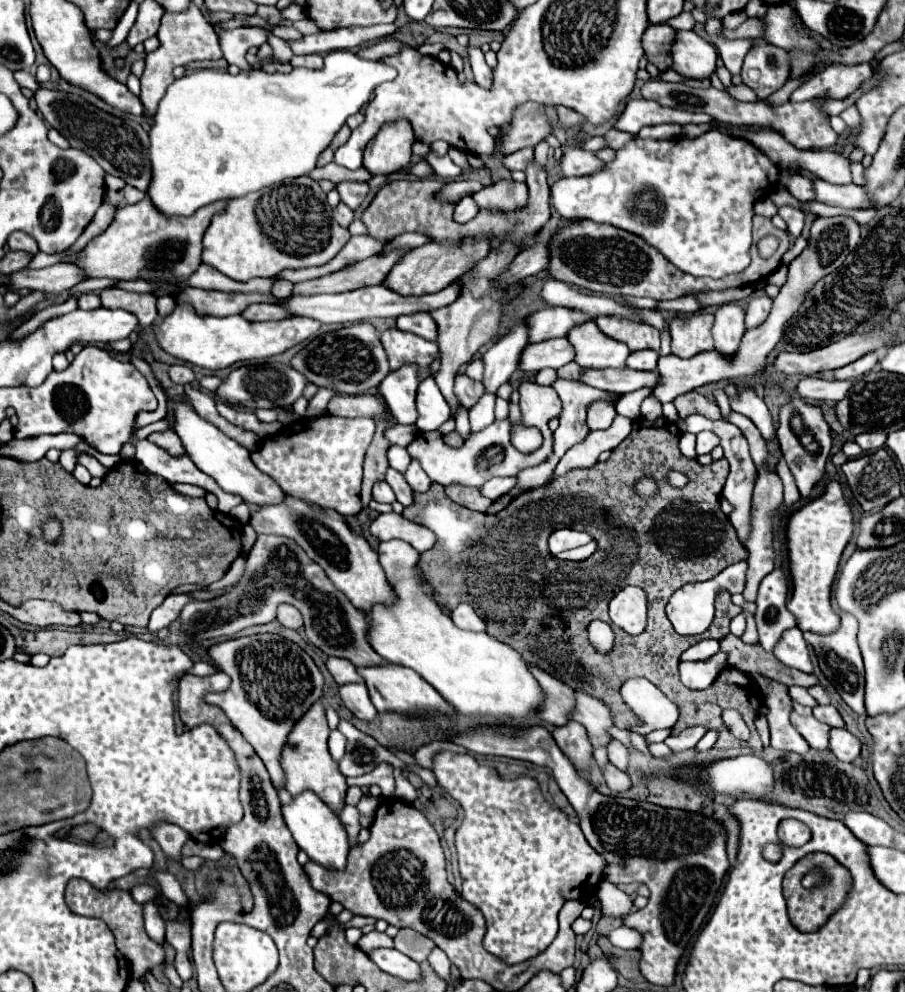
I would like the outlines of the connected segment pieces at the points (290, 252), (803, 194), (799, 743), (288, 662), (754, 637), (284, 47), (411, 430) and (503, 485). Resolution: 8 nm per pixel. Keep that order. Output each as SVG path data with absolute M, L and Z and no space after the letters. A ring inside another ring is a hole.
M308 176L290 178L276 186L262 188L258 192L232 198L228 200L224 212L216 214L204 234L204 252L202 262L216 268L224 276L248 282L250 278L270 278L286 268L310 268L310 266L322 266L330 262L350 240L350 232L332 216L332 208L326 202L326 192L320 188L320 184Z
M794 174L788 178L788 192L800 202L808 204L814 200L814 190L812 190L812 180L802 174Z
M772 708L768 712L768 724L770 724L770 746L778 750L790 750L796 754L806 754L810 750L808 742L790 726L790 710L776 710Z
M256 634L224 640L210 646L208 656L220 672L232 678L232 684L224 692L206 694L204 700L224 710L232 726L242 732L268 768L274 786L284 786L284 772L278 758L294 722L322 696L324 678L320 670L298 644L278 634Z
M744 612L744 614L746 614L746 620L748 620L748 628L746 628L746 632L740 640L746 642L746 644L756 644L758 642L758 632L756 632L756 624L754 624L754 616L750 612Z
M258 26L258 28L262 28L262 30L268 32L268 44L274 48L274 58L280 60L280 62L288 62L292 58L292 48L284 40L280 40L278 36L272 34L270 26Z
M396 424L396 426L392 426L390 430L388 430L388 440L392 442L392 444L398 444L398 446L402 446L402 448L406 448L414 438L416 438L416 428L414 426L400 426L400 424Z
M492 478L480 488L480 494L494 502L500 496L504 496L508 490L512 490L514 486L516 486L516 478Z

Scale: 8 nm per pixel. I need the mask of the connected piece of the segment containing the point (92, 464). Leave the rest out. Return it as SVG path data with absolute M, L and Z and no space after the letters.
M82 454L80 458L78 458L78 464L84 464L84 468L92 474L92 476L98 476L98 478L104 478L106 474L108 474L108 470L96 460L96 458L92 458L92 456L88 456L88 454Z

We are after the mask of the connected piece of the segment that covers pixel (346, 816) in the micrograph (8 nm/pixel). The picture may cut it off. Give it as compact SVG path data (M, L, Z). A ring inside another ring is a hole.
M344 806L344 808L340 810L338 818L340 818L340 822L342 822L342 826L344 826L344 830L346 830L350 842L356 844L356 836L358 836L358 832L360 832L360 828L362 828L360 822L358 822L360 814L358 814L356 806Z

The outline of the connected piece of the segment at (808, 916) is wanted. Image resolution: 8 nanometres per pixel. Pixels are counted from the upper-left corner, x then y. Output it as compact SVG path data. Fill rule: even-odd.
M808 854L804 856L802 860L798 860L784 876L784 882L782 882L782 888L784 888L784 898L788 902L788 914L790 914L790 920L792 924L802 930L802 932L814 932L822 926L824 920L828 920L832 916L832 912L842 904L842 900L846 898L844 894L848 892L848 888L852 886L852 878L848 874L848 870L844 870L842 864L838 864L834 858L830 858L828 854ZM812 870L824 870L829 876L830 881L823 886L814 886L812 890L804 890L802 888L802 878L804 874L812 872Z

